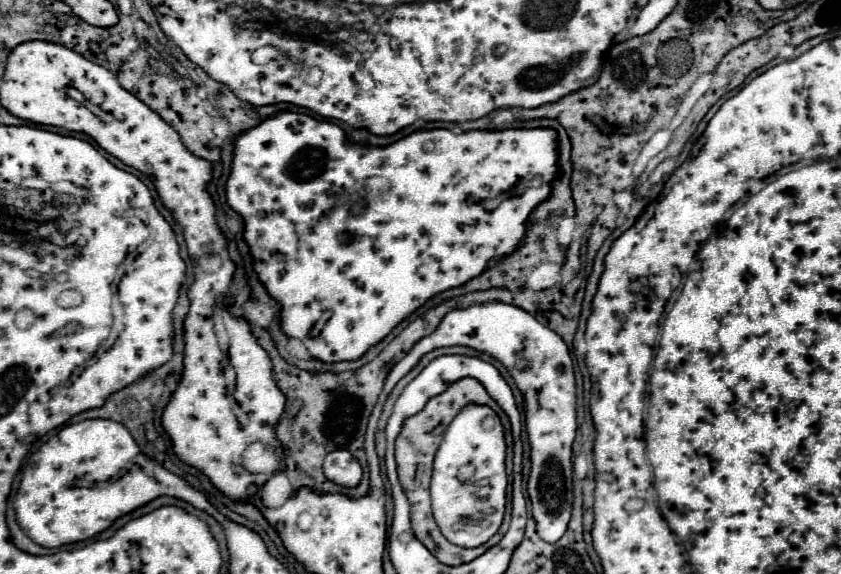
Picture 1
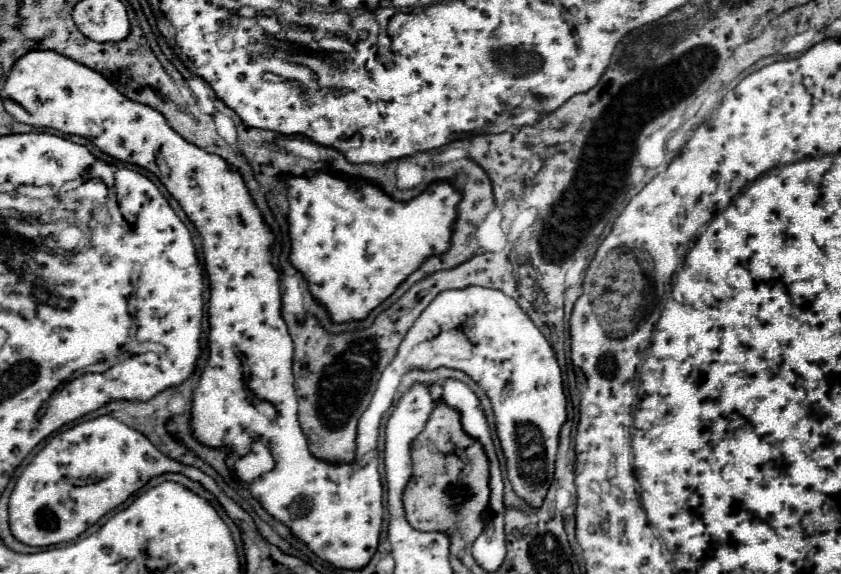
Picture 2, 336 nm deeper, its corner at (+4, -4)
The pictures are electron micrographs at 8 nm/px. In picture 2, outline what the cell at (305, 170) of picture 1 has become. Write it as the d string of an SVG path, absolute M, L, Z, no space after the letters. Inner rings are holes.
M326 170L308 176L286 176L286 190L290 202L288 222L292 238L290 262L306 276L312 296L328 308L334 322L366 318L368 312L386 300L428 256L444 254L450 246L456 204L460 202L460 192L456 192L450 182L434 182L414 200L396 202L374 184L346 180Z

